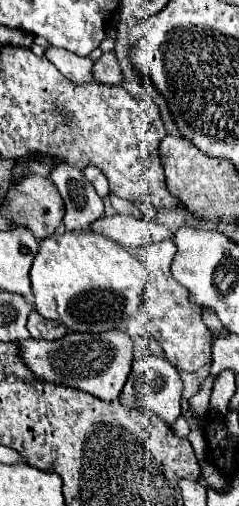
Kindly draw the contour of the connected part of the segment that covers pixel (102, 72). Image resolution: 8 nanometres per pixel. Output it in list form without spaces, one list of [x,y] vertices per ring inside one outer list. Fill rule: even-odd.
[[[115,51],[103,53],[101,59],[95,61],[93,75],[95,75],[95,81],[97,81],[97,83],[117,85],[117,83],[123,81],[123,71],[121,71],[121,67],[119,67],[119,61],[117,61]]]

